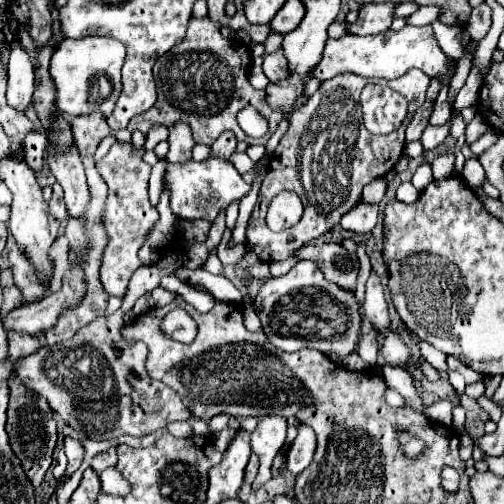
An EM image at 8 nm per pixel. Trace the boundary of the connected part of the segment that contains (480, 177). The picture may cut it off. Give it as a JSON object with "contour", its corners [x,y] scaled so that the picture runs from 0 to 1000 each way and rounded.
{"contour":[[[937,312],[925,317],[913,349],[933,373],[942,373],[956,371],[964,343],[950,315]]]}

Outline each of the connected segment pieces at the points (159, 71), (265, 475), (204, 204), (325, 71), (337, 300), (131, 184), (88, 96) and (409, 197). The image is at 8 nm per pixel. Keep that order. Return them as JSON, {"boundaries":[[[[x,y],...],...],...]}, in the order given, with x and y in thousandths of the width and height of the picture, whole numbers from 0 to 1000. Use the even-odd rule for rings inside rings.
{"boundaries":[[[[379,30],[363,81],[308,121],[304,133],[304,153],[312,165],[308,208],[288,224],[268,228],[256,240],[252,256],[280,260],[292,268],[296,256],[304,252],[304,240],[363,240],[379,252],[387,284],[423,288],[423,280],[442,260],[462,260],[474,280],[486,280],[494,288],[526,288],[534,272],[546,264],[558,228],[554,220],[538,220],[538,212],[530,212],[526,181],[510,181],[494,169],[490,161],[494,129],[498,109],[482,81],[442,73],[438,46],[419,42],[415,34],[391,38]],[[486,208],[502,208],[530,236],[534,260],[526,272],[502,276],[470,248],[470,224]]],[[[530,823],[514,831],[514,843],[498,859],[498,891],[514,907],[514,942],[502,954],[502,974],[518,970],[538,950],[538,919],[558,895],[569,863],[569,831],[550,823]]],[[[411,315],[403,323],[371,319],[359,327],[331,323],[327,371],[335,371],[335,379],[339,379],[339,415],[355,435],[407,435],[415,442],[427,442],[435,419],[446,419],[462,399],[478,399],[498,379],[498,367],[478,355],[470,335],[450,315]]],[[[804,50],[796,62],[768,62],[760,69],[732,69],[732,73],[708,73],[708,69],[681,69],[673,77],[649,77],[641,121],[625,133],[625,153],[633,161],[661,157],[665,149],[681,145],[704,145],[716,153],[748,153],[748,157],[788,157],[804,149],[808,137],[835,137],[851,153],[891,157],[899,145],[899,133],[891,133],[887,113],[871,97],[855,50],[843,54],[812,54]]],[[[593,518],[565,546],[530,554],[502,605],[518,633],[522,661],[554,696],[581,700],[613,688],[681,716],[704,696],[716,669],[720,629],[704,581],[692,581],[681,569],[653,569],[653,558],[617,518]],[[617,569],[637,573],[613,577]]],[[[228,284],[216,304],[192,323],[196,343],[212,359],[216,387],[204,415],[204,450],[216,466],[216,482],[204,498],[200,522],[200,562],[208,577],[224,589],[248,589],[260,546],[288,522],[276,514],[276,494],[288,482],[292,462],[304,454],[315,423],[296,399],[294,363],[300,331],[280,315],[288,296],[264,296],[260,284]]],[[[165,73],[129,77],[117,85],[101,113],[97,145],[109,161],[109,208],[133,228],[169,228],[196,220],[204,232],[224,224],[224,212],[240,188],[240,129],[248,117],[248,93],[220,73]]],[[[796,363],[788,375],[788,395],[796,403],[823,403],[831,395],[831,387],[835,387],[835,379],[827,379],[819,371],[819,363]]]]}

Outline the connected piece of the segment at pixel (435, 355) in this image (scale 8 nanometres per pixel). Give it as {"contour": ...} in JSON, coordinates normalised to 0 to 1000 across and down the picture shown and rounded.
{"contour":[[[823,669],[823,677],[827,677],[827,685],[831,685],[831,696],[835,696],[835,704],[863,728],[863,732],[871,732],[871,736],[887,736],[887,720],[883,720],[883,700],[875,700],[871,692],[863,692],[859,685],[851,685],[851,681],[843,681],[843,677],[835,677],[835,673],[827,673]]]}

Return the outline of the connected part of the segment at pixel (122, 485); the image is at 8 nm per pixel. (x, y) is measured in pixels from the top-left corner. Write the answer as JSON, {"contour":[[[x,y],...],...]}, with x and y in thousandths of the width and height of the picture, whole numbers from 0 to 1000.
{"contour":[[[216,927],[216,931],[208,931],[200,942],[200,974],[204,978],[224,978],[224,982],[252,982],[256,978],[256,958],[248,954],[248,946],[232,935],[232,931],[224,931],[224,927]]]}

